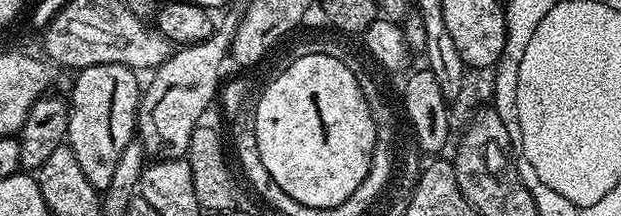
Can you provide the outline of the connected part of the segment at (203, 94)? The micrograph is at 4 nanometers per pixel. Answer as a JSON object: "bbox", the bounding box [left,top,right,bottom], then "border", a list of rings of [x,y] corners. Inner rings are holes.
{"bbox":[136,33,231,158],"border":[[[214,33],[212,37],[205,39],[202,43],[181,46],[175,50],[169,58],[155,68],[153,79],[150,85],[141,92],[138,104],[138,118],[136,120],[136,133],[142,142],[145,152],[152,157],[159,158],[179,158],[183,156],[189,145],[191,133],[203,120],[202,115],[209,107],[210,103],[217,98],[222,76],[220,71],[224,59],[230,55],[231,41],[224,39]]]}

